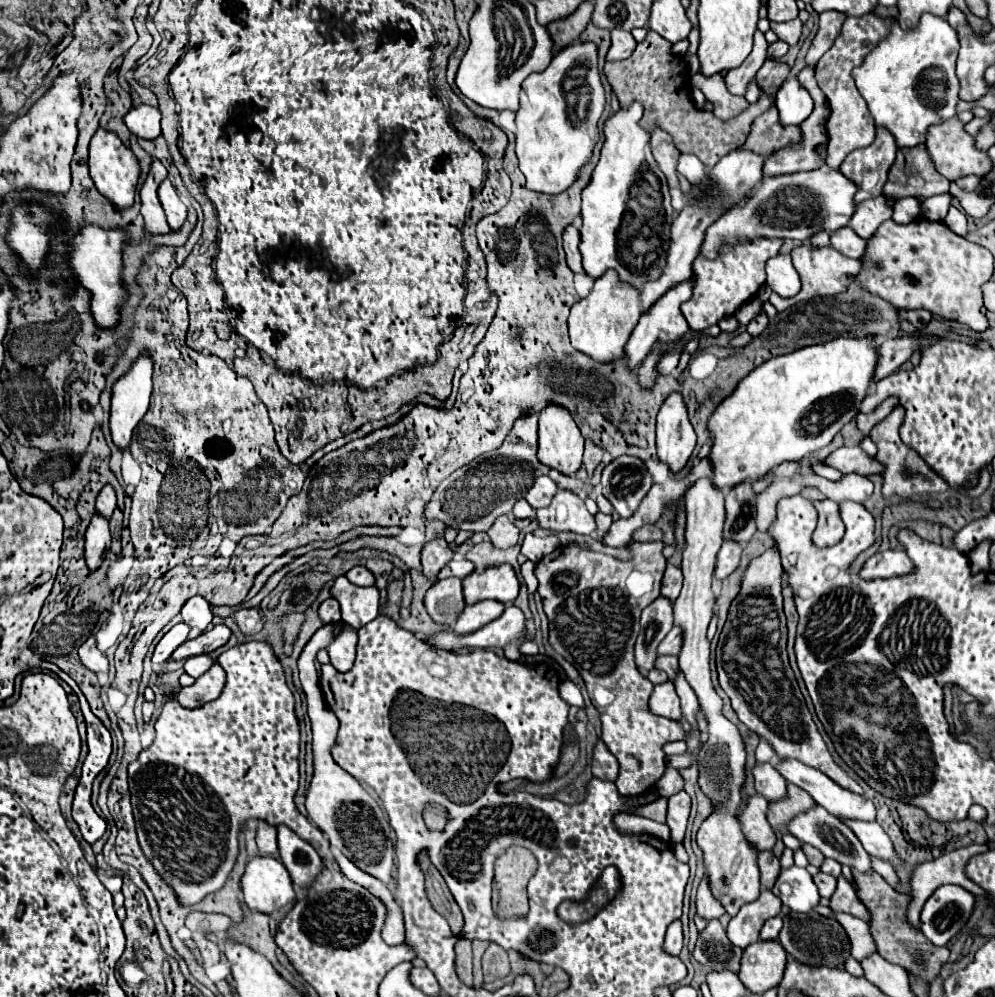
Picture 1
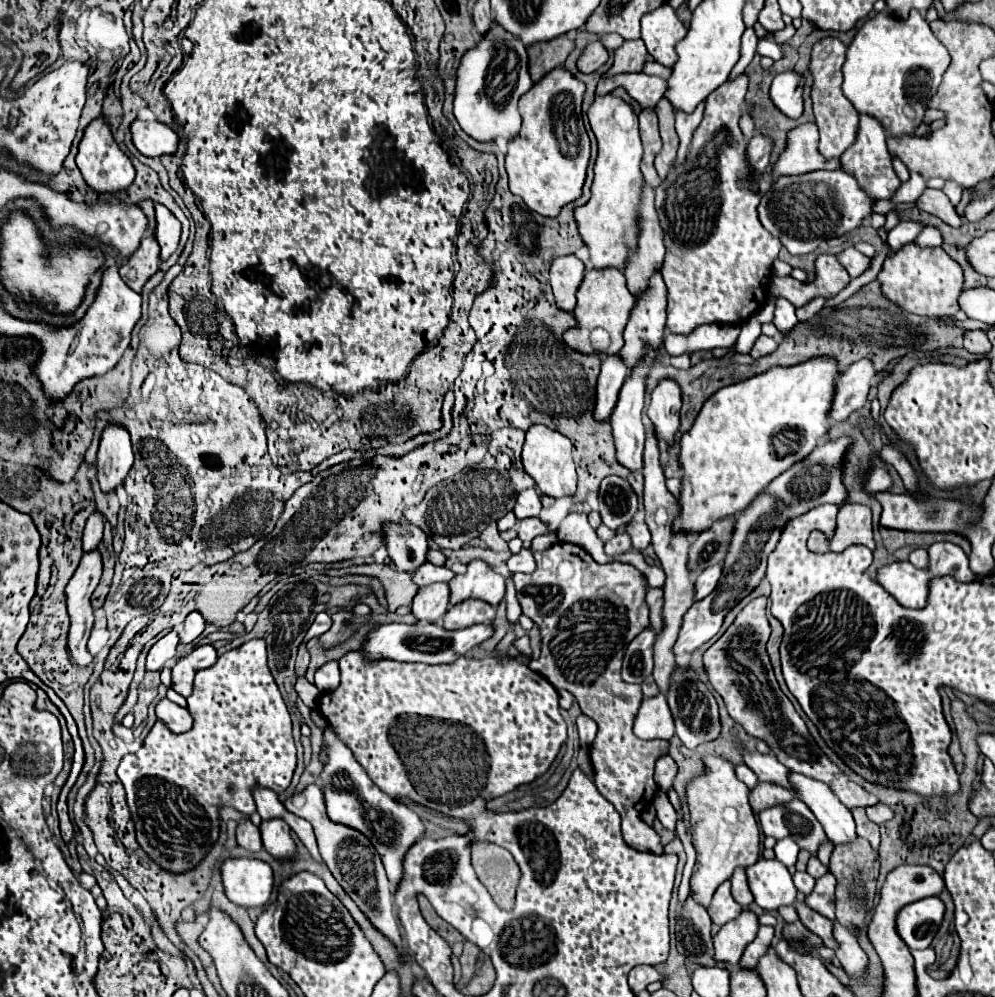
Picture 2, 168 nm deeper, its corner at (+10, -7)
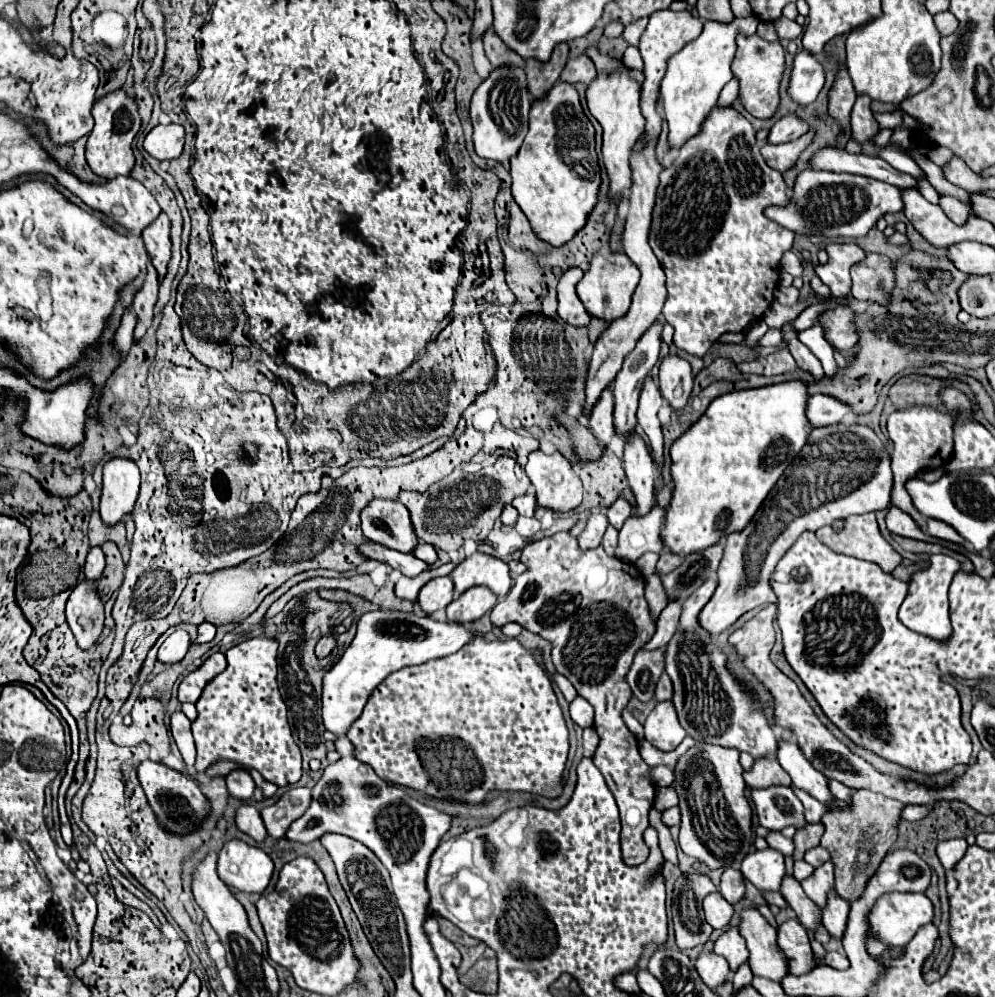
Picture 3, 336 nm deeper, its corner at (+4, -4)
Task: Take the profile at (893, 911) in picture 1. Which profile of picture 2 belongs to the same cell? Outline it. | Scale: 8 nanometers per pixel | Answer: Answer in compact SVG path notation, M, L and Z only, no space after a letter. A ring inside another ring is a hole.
M858 838L854 844L836 844L830 856L828 870L836 876L836 918L840 924L850 928L856 934L856 928L864 924L866 912L874 908L874 894L876 894L876 878L878 878L878 852L870 846L868 840Z

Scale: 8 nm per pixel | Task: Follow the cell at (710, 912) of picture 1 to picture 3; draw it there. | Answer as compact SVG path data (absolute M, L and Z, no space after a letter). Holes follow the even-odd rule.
M704 743L688 749L674 769L674 787L682 809L680 847L710 869L722 869L726 863L738 865L752 849L752 807L746 797L742 773L736 749Z

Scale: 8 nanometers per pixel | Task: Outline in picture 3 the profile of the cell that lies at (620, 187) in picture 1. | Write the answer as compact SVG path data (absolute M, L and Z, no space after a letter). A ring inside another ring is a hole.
M612 73L612 75L598 75L596 81L588 85L586 91L588 109L598 119L604 129L604 145L602 145L602 161L608 171L608 197L622 201L626 189L632 185L632 169L630 169L630 155L632 147L636 145L638 137L644 133L646 119L640 113L640 85L632 81L626 73Z

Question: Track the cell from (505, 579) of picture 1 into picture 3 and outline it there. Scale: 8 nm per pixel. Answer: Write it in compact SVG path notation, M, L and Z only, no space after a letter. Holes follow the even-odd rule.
M474 553L466 557L462 563L456 565L450 577L454 581L454 589L458 595L476 585L488 587L498 597L504 597L512 589L512 577L508 565L484 553Z

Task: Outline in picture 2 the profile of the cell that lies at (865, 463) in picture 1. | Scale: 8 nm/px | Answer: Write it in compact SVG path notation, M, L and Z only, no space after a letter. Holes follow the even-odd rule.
M870 468L868 480L866 480L866 490L870 492L886 492L894 486L894 480L884 468Z

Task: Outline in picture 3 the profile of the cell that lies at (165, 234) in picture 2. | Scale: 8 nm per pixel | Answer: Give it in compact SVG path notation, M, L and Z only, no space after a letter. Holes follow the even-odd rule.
M160 213L160 217L142 233L142 239L146 243L148 255L152 257L152 265L160 273L160 279L166 275L166 265L172 257L172 241L170 241L170 217L166 213Z

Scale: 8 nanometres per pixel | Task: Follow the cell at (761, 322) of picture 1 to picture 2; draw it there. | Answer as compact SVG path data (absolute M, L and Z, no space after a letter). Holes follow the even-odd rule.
M762 334L762 336L756 340L756 344L754 344L754 348L752 348L750 356L752 356L754 360L758 360L758 358L768 356L770 352L774 352L774 348L778 348L778 342L776 342L774 338L768 338L768 336L764 336L764 334Z

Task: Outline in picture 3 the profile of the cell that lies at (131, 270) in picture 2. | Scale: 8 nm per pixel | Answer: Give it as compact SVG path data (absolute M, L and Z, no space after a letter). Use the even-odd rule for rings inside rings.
M148 261L146 279L144 279L142 287L136 291L134 303L132 303L136 315L140 317L138 327L136 327L136 341L144 337L146 329L148 329L150 323L152 323L152 309L154 309L154 305L156 305L156 297L158 297L158 273L156 273L154 265Z

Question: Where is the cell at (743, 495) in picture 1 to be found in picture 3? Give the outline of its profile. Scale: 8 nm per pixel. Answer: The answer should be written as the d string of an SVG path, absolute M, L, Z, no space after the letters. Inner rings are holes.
M724 541L702 549L698 553L690 553L684 557L684 563L668 575L662 575L662 585L668 593L668 599L688 599L706 579L714 577L718 571L718 563L722 559Z

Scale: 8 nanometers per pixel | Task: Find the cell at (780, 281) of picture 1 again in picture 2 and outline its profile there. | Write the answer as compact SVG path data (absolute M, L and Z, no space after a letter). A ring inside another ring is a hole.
M776 298L776 312L774 312L774 326L778 328L778 332L782 336L790 334L792 328L798 324L798 318L796 318L796 308L794 304L790 304L788 300L784 298Z

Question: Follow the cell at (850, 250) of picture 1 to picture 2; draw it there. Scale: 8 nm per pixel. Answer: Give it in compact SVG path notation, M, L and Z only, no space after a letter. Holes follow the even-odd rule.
M846 248L844 252L838 254L838 260L844 264L844 268L848 270L848 274L852 278L860 276L862 272L866 272L870 268L870 258L864 256L862 252L858 252L856 248Z

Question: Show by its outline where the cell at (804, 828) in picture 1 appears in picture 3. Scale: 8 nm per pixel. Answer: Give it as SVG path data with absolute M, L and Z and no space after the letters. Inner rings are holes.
M770 787L762 791L752 791L752 801L762 827L772 831L782 831L794 825L796 829L806 827L804 805L794 795L792 787Z

